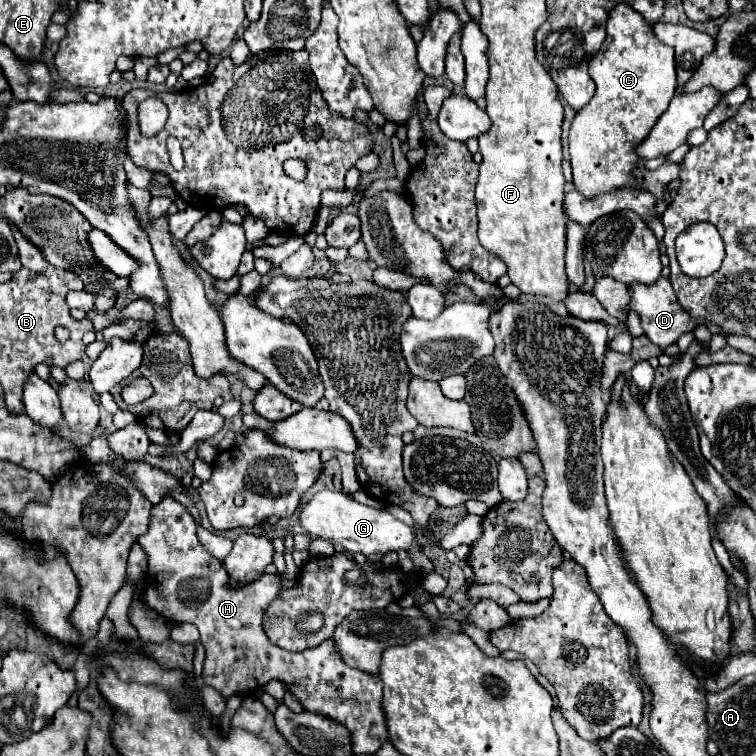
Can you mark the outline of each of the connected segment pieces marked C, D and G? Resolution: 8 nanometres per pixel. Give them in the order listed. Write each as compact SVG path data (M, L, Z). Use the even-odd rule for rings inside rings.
M616 4L608 18L606 40L590 62L590 76L596 82L596 94L588 106L576 112L570 128L574 186L586 198L618 188L640 188L632 174L640 164L636 148L676 94L674 52L656 40L652 26L636 10L628 4Z
M660 278L656 284L648 286L648 284L632 284L630 286L630 292L632 292L632 304L630 304L630 310L636 310L640 316L642 316L642 328L644 328L644 334L660 348L668 348L672 344L676 344L676 340L686 334L686 332L692 332L698 322L678 304L678 298L672 290L672 284L668 278Z
M318 492L300 512L300 524L306 532L310 532L314 538L330 540L338 546L342 546L346 552L356 554L362 552L364 556L372 554L386 554L386 552L398 552L408 550L416 538L416 528L396 520L386 508L378 510L366 504L356 502L346 492Z

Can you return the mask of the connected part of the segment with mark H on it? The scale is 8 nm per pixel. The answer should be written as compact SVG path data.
M166 496L160 504L152 506L150 510L150 524L148 532L140 536L140 546L148 554L148 586L144 590L142 600L148 608L156 610L164 618L172 622L190 622L200 630L200 642L206 648L204 660L204 684L216 688L224 698L230 696L248 696L250 692L262 688L270 680L280 680L288 686L288 690L302 702L308 712L316 712L338 720L344 724L352 738L352 752L354 754L374 754L380 744L388 738L386 728L386 714L382 708L382 682L380 676L372 676L368 672L350 668L340 654L336 652L336 644L332 638L324 640L320 646L302 652L288 652L280 646L272 644L264 634L262 620L268 604L272 604L284 590L280 574L262 574L256 580L238 589L230 586L228 572L224 570L222 562L208 554L208 550L198 542L194 518L186 512L186 508L176 502L174 498Z

